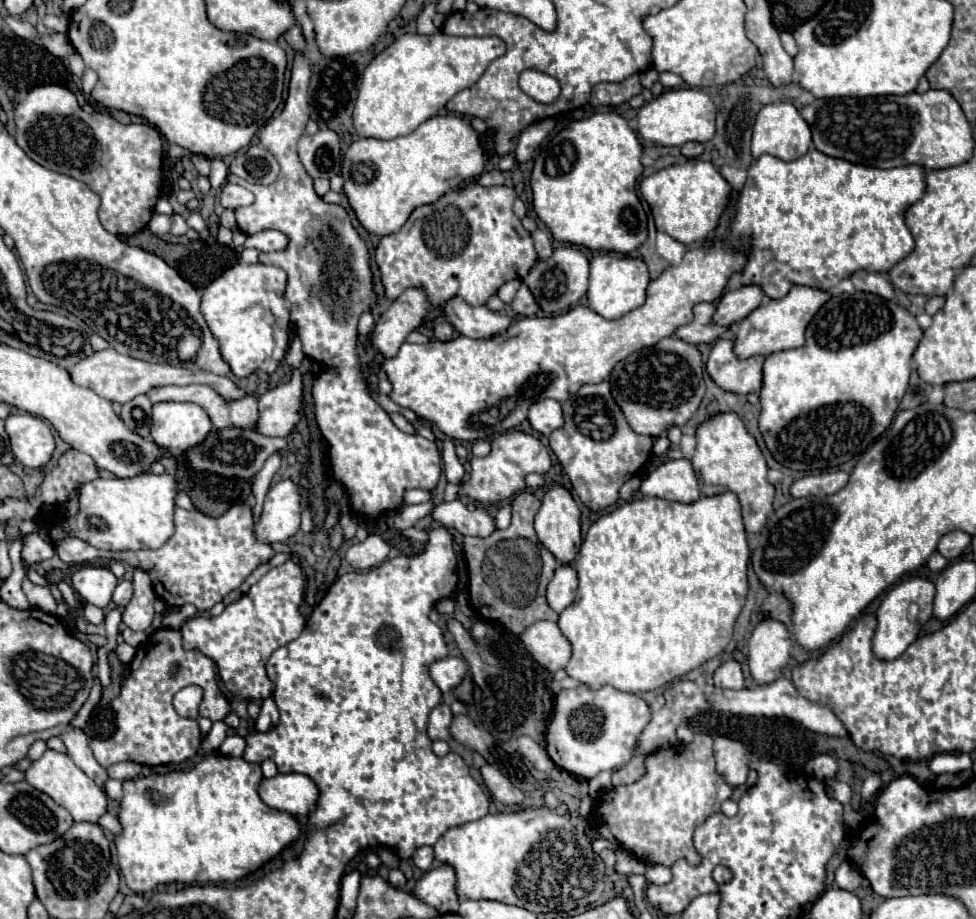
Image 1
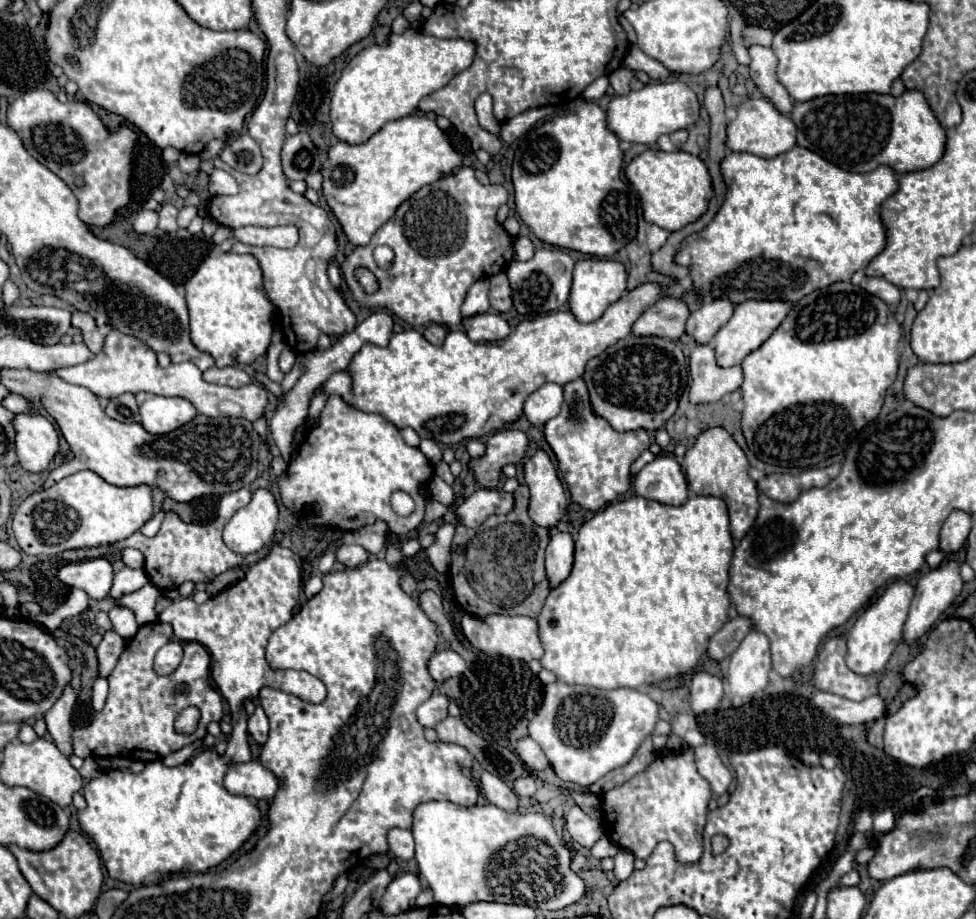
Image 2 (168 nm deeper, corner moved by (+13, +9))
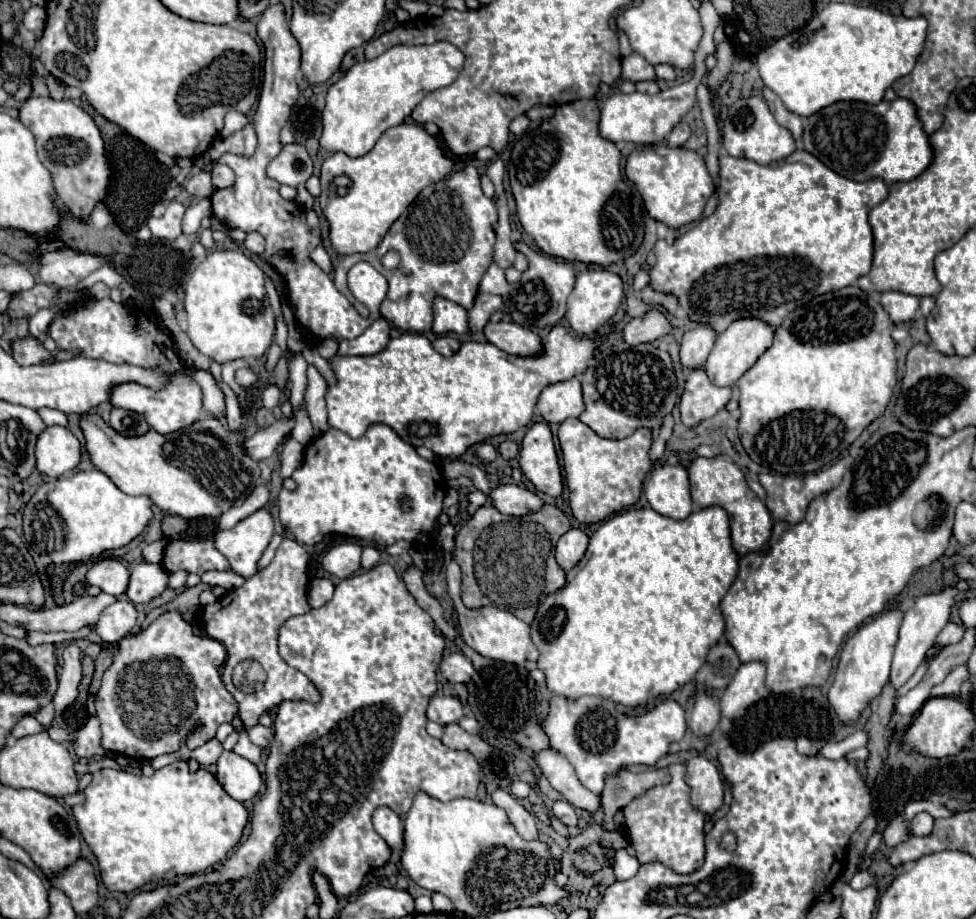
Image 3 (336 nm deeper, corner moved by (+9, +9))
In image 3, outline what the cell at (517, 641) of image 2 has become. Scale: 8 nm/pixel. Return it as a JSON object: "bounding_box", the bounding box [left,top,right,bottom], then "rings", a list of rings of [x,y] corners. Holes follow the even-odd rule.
{"bounding_box":[441,524,539,664],"rings":[[[451,524],[443,526],[441,528],[441,544],[443,548],[451,554],[451,562],[447,564],[447,570],[445,570],[445,578],[447,578],[447,586],[449,586],[449,596],[455,604],[455,610],[459,614],[459,624],[461,624],[461,634],[463,634],[463,640],[475,648],[481,656],[485,658],[491,658],[491,660],[499,660],[499,662],[511,662],[511,664],[523,664],[525,660],[531,660],[535,662],[539,652],[535,648],[535,644],[531,642],[531,636],[529,636],[529,626],[519,620],[517,616],[513,616],[511,612],[507,610],[499,610],[495,606],[485,606],[485,608],[479,608],[479,610],[469,610],[467,606],[463,606],[461,602],[461,570],[459,570],[459,564],[457,560],[453,558],[453,550],[455,550],[455,540],[453,540],[453,534],[455,530],[451,528]]]}

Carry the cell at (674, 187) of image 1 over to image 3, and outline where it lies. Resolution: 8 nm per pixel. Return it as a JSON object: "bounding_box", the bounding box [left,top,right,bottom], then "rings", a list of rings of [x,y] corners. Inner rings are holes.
{"bounding_box":[625,144,715,228],"rings":[[[651,144],[633,150],[627,158],[625,176],[641,192],[649,216],[667,224],[669,228],[681,228],[699,220],[709,196],[715,190],[705,160],[697,152],[681,146],[669,148],[667,144]]]}

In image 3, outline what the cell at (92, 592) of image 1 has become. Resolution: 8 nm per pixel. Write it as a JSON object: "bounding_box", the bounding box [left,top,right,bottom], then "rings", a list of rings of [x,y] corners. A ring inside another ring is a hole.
{"bounding_box":[87,558,129,598],"rings":[[[113,558],[99,560],[87,572],[87,582],[93,586],[99,586],[103,592],[119,598],[127,592],[129,570],[119,560],[113,560]]]}

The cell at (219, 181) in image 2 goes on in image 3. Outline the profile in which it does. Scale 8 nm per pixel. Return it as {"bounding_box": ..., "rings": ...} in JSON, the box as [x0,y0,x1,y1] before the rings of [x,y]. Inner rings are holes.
{"bounding_box":[211,164,233,190],"rings":[[[215,164],[213,166],[213,180],[211,180],[213,188],[219,190],[219,188],[229,188],[229,184],[233,184],[233,170],[225,164]]]}

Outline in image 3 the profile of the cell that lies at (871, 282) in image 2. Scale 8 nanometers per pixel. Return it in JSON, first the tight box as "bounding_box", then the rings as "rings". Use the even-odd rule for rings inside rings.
{"bounding_box":[881,292,919,324],"rings":[[[883,292],[881,294],[881,306],[889,314],[893,324],[905,324],[915,320],[915,314],[919,310],[919,298],[901,294],[901,292]]]}

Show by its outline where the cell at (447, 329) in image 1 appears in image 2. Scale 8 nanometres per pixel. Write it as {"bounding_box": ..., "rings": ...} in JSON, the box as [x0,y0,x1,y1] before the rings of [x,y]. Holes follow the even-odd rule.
{"bounding_box":[423,324,447,344],"rings":[[[431,324],[431,326],[427,326],[427,330],[425,330],[423,336],[425,336],[431,344],[441,344],[441,340],[445,338],[445,334],[447,334],[447,330],[445,330],[443,326]]]}

